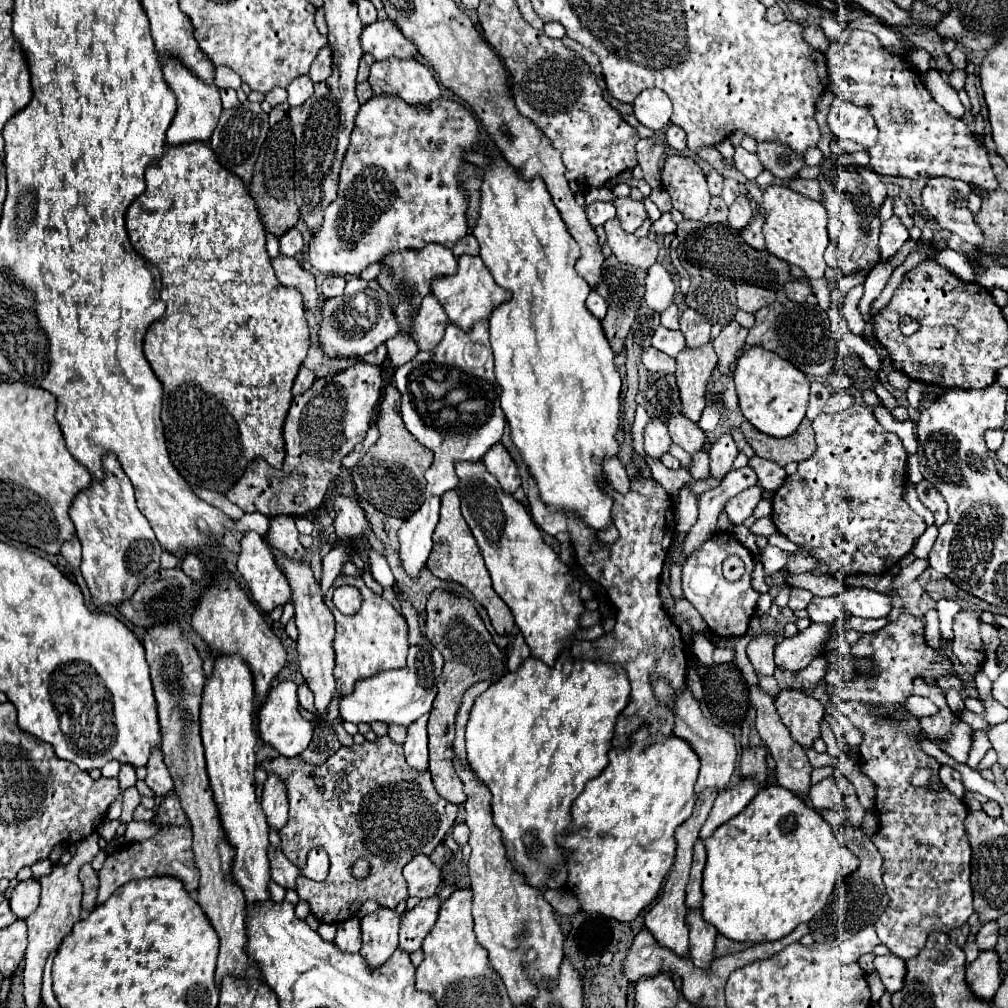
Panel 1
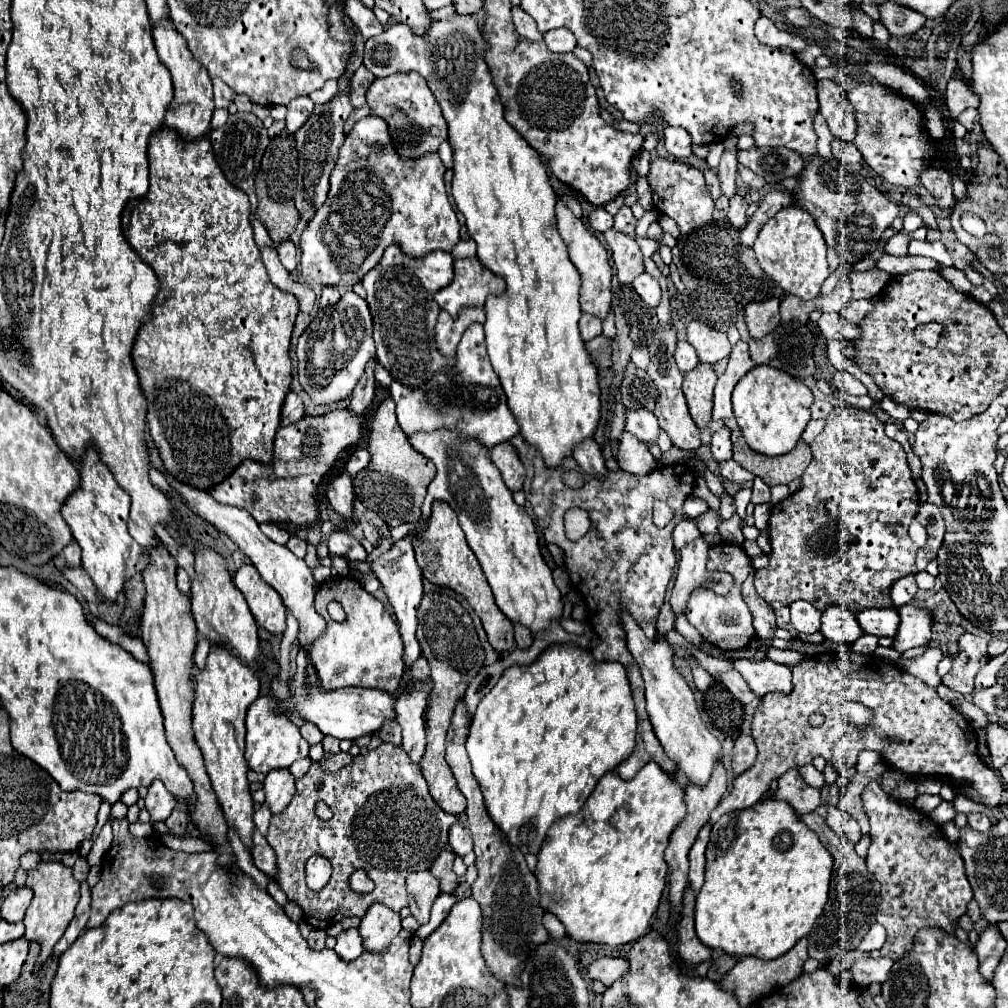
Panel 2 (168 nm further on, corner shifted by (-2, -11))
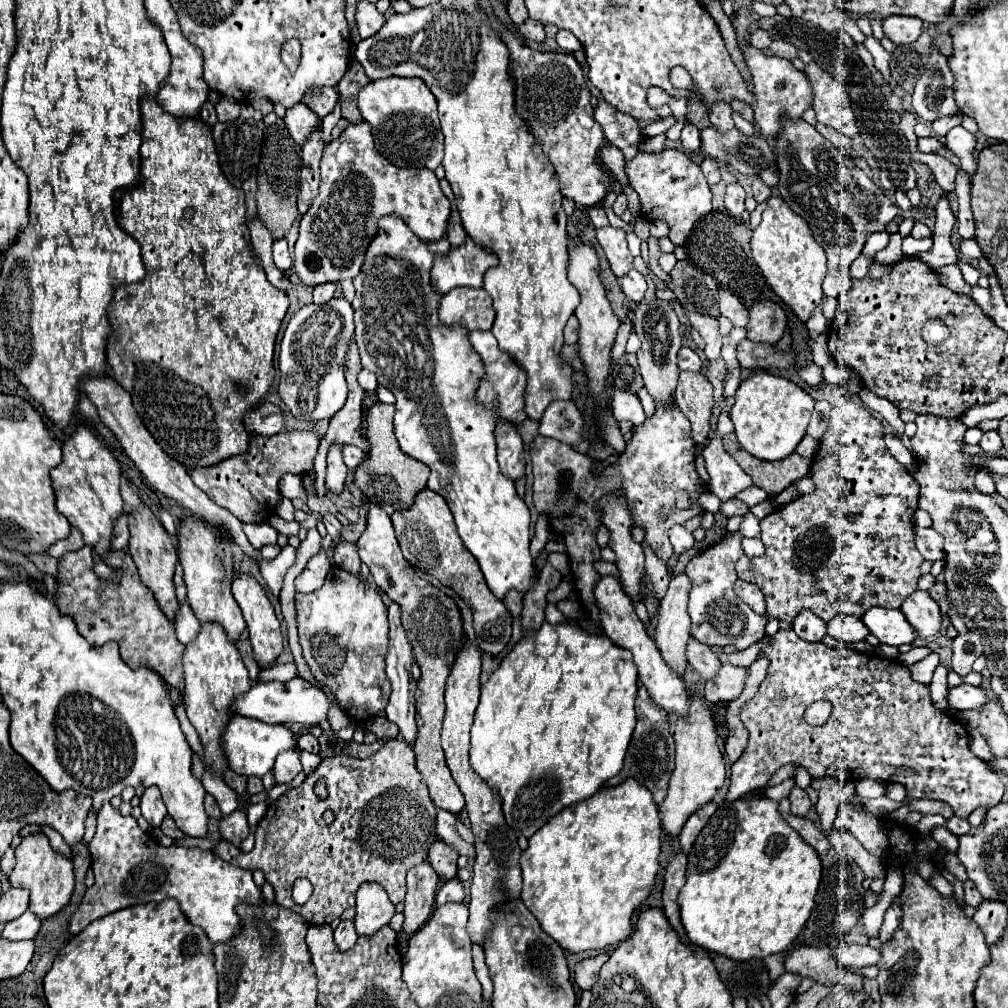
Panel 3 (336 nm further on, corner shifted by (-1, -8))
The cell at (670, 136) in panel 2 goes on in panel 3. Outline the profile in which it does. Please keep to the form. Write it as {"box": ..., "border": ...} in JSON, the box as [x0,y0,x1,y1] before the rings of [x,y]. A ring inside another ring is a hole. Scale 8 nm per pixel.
{"box":[680,124,700,152],"border":[[[686,124],[680,136],[680,146],[686,152],[698,152],[700,150],[700,130],[694,124]]]}

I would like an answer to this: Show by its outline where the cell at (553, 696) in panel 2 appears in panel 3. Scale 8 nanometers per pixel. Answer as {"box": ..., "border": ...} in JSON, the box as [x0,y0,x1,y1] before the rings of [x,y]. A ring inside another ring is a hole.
{"box":[470,622,638,838],"border":[[[544,622],[542,628],[534,634],[526,634],[514,650],[500,662],[500,666],[492,672],[490,680],[482,686],[480,692],[480,704],[476,708],[474,726],[472,726],[472,746],[470,746],[470,766],[476,770],[476,774],[502,798],[502,812],[506,818],[506,824],[524,838],[530,838],[534,832],[538,832],[552,816],[556,816],[566,806],[572,806],[576,802],[582,802],[590,798],[594,792],[598,792],[604,782],[610,776],[616,776],[622,770],[624,756],[636,726],[636,712],[634,712],[634,698],[638,690],[638,672],[634,666],[634,660],[630,652],[624,648],[618,648],[612,644],[606,636],[590,636],[582,628],[578,628],[574,622],[564,624],[548,624]]]}

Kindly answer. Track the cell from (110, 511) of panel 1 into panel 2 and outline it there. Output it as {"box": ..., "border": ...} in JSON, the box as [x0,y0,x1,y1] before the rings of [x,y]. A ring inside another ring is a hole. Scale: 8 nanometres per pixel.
{"box":[61,447,149,601],"border":[[[89,447],[81,457],[79,475],[81,485],[67,497],[61,507],[61,515],[83,549],[83,567],[97,585],[97,591],[105,599],[113,601],[121,593],[123,583],[147,567],[149,555],[147,549],[139,547],[139,543],[135,543],[127,531],[131,497],[119,487],[109,467],[99,459],[95,447]]]}

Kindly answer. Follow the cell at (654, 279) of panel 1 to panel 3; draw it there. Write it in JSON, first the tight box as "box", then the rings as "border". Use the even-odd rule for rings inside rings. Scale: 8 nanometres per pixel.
{"box":[618,270,646,302],"border":[[[630,270],[626,276],[618,278],[624,294],[634,300],[634,302],[642,302],[644,294],[646,294],[646,278],[638,272],[638,270]]]}

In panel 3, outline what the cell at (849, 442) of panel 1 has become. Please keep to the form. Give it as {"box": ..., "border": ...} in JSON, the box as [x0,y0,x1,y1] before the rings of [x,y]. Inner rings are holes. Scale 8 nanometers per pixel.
{"box":[736,398,924,622],"border":[[[840,398],[834,408],[832,408],[832,416],[830,416],[830,424],[826,434],[820,440],[820,448],[814,454],[812,460],[812,470],[810,470],[810,478],[816,484],[816,490],[804,496],[798,496],[796,500],[782,504],[780,508],[776,508],[770,516],[766,516],[764,520],[760,520],[760,528],[762,528],[762,542],[766,546],[764,556],[760,558],[748,558],[742,556],[742,560],[738,560],[736,564],[736,572],[744,582],[754,582],[762,594],[766,596],[766,614],[780,618],[782,622],[792,622],[794,616],[798,614],[798,610],[802,608],[810,608],[816,616],[820,616],[822,620],[830,620],[840,612],[852,614],[852,616],[862,616],[868,608],[872,606],[882,606],[882,608],[900,608],[900,604],[904,602],[906,596],[910,596],[916,590],[916,582],[920,578],[920,564],[924,562],[922,554],[918,552],[916,544],[914,544],[914,512],[918,510],[918,484],[912,478],[912,474],[888,452],[886,444],[884,444],[884,426],[878,418],[874,418],[862,404],[850,400],[850,398]]]}

